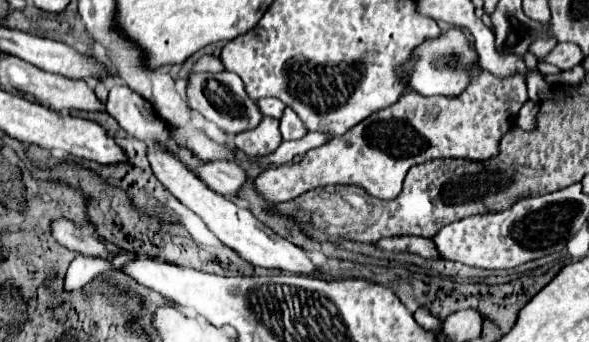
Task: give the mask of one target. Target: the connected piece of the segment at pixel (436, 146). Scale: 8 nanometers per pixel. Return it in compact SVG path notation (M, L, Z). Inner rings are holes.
M479 66L479 76L459 96L419 96L417 92L405 92L393 106L371 114L343 136L335 136L327 144L309 150L299 164L263 170L253 184L269 204L293 200L307 190L329 184L353 184L375 198L395 200L407 170L415 164L435 158L493 158L501 136L515 124L513 120L527 98L523 76L497 78Z

